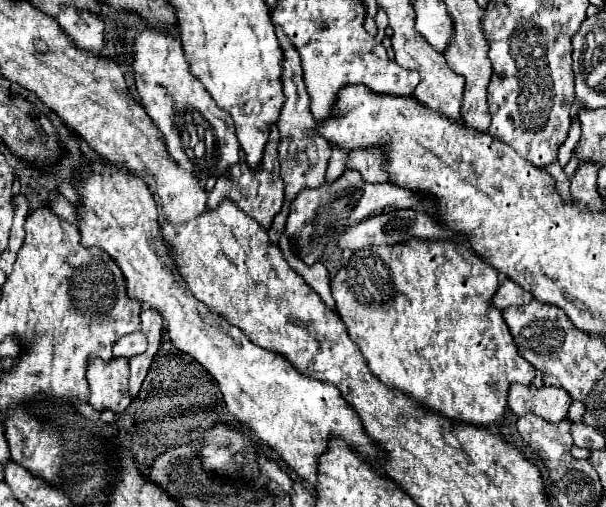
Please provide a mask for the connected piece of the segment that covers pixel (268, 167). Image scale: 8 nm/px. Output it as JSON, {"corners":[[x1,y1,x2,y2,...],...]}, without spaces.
{"corners":[[273,125,271,127,271,135,269,135,269,143,265,147,265,155,263,155,263,163,259,169,249,169,245,161,239,161,235,167,231,167,231,171,227,173,227,177,217,179,213,191,209,193,209,201,207,201,207,209,217,209,219,203,223,199,231,199,241,211,245,211,247,215,251,215,251,219,255,219,263,229,269,229,273,223,273,217,281,211,283,205,283,181,279,177,279,161,277,161,277,141,279,141,279,131]]}

